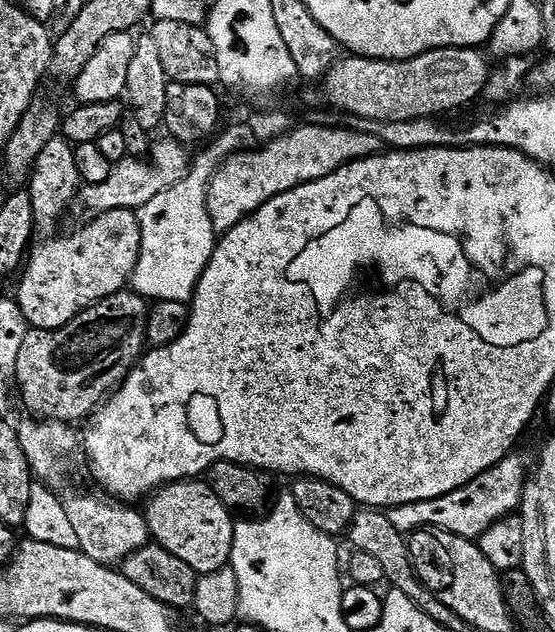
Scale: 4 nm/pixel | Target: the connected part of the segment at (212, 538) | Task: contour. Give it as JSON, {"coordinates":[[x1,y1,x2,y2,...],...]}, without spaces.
{"coordinates":[[170,484,159,489,149,499,150,507,144,510,153,541,199,576,217,574,230,565,236,522,230,519,227,503,214,494,205,494,194,484]]}

